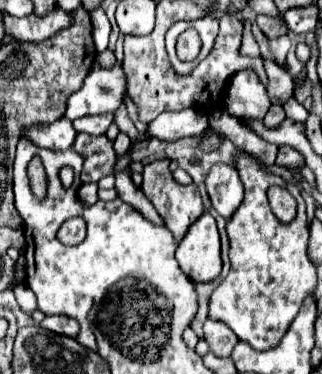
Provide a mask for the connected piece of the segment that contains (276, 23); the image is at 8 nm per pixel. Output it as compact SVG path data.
M257 16L257 24L267 34L267 38L283 36L289 30L283 16Z

